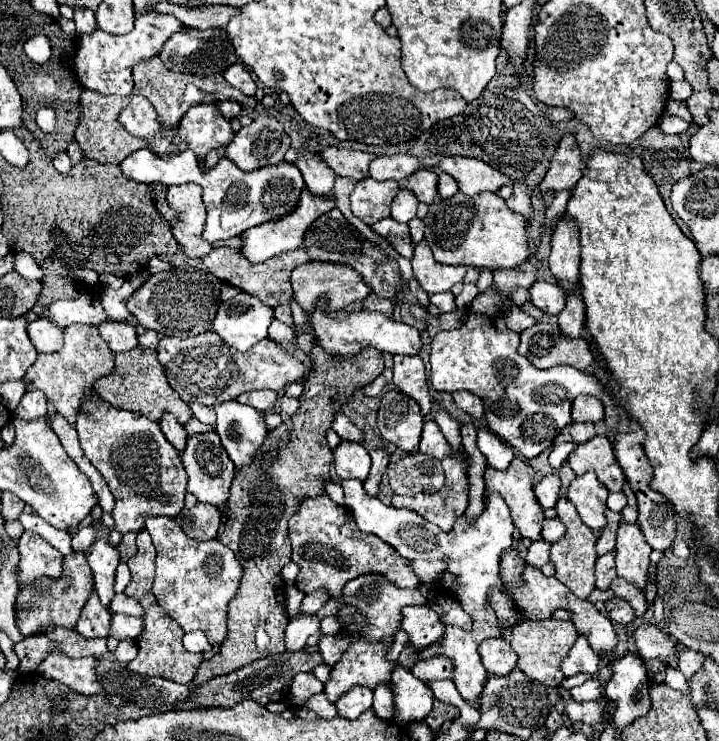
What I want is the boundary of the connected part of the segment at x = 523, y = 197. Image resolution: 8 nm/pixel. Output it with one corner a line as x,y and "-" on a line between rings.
514,182
514,192
512,196
506,200
508,208
514,210
516,214
522,214
526,224
530,224
532,216
534,216
534,210
532,210
532,204
530,204
530,196
528,196
528,188
526,184
522,182

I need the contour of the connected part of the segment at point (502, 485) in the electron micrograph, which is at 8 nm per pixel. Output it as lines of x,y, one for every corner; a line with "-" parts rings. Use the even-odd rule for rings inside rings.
514,458
506,472
486,468
484,484
488,492
500,492
504,502
510,506
512,520
520,536
536,542
542,540
540,528
544,522
544,514
534,496
532,476
532,466
528,466
520,458

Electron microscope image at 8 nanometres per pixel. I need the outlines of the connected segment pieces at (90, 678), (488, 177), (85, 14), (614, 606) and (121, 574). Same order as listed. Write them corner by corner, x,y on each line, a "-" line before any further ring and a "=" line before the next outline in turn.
54,648
36,668
44,678
60,680
80,694
98,694
104,688
96,680
96,658
68,658
60,648
=
448,156
438,164
438,168
450,174
458,182
460,192
466,196
476,196
482,192
498,192
504,184
510,182
508,176
500,174
494,168
488,168
488,164
476,158
=
84,8
76,10
74,22
76,22
76,32
78,34
92,34
96,30
96,18
94,18
92,10
84,10
=
610,598
606,602
606,612
608,612
608,618
614,622
614,624
628,624
634,620
634,610
628,602
620,600
620,598
=
120,564
118,566
118,572
116,572
116,584
114,584
114,590
116,592
124,592
124,588
130,584
130,572
128,572
128,566
126,564

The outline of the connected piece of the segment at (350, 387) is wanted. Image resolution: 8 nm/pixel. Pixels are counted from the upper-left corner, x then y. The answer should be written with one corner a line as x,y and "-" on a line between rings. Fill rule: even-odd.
312,346
310,362
312,362
312,370
308,372
308,378
304,382
304,392
298,398
300,400
298,412
292,414
286,422
282,422
282,426
268,432
268,436
264,438
264,444
260,446
260,452
256,452
256,456
252,458
252,464
238,468
236,476
232,480
230,500
222,508
222,520
220,520
216,538
236,554
238,562
244,568
244,574
242,574
238,594
228,604
226,640
222,642
220,652
200,666
200,670
194,678
194,684
204,684
206,680
210,680
214,676
230,674
232,670
238,670
244,664
258,660
260,656
262,658
274,656
274,654
282,654
286,650
284,648
284,628
288,626
288,614
284,608
284,582
282,582
280,570
282,570
282,566
286,566
290,562
290,554
292,554
288,528
286,528
288,518
298,512
298,506
302,500
324,494
324,482
330,480
330,464
332,464
332,450
326,444
326,432
332,426
336,412
340,410
342,404
346,404
352,398
356,388
370,384
384,370
382,354
376,348
364,348
362,354
356,356
354,360
352,358
340,360
340,358
328,356
320,346

